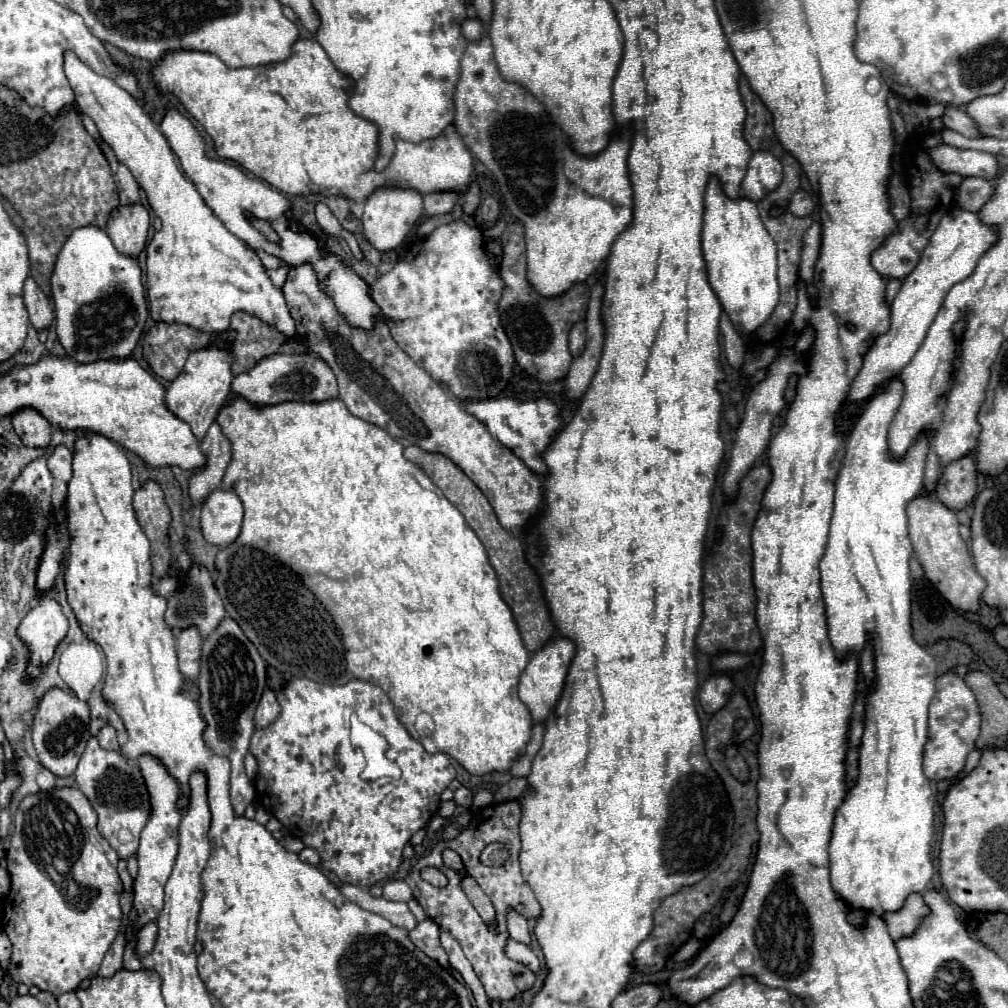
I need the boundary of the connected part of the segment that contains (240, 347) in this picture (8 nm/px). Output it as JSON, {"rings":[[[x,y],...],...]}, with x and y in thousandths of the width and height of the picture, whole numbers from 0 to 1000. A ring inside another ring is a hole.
{"rings":[[[240,308],[230,313],[228,325],[236,329],[234,339],[226,343],[232,351],[232,361],[230,361],[232,373],[246,369],[260,355],[274,351],[278,341],[284,337],[282,331],[274,329],[270,323],[262,321],[258,315]]]}

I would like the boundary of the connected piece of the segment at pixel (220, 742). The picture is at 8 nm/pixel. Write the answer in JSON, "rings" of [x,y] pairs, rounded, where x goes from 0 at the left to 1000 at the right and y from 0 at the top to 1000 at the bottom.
{"rings":[[[224,611],[218,617],[218,621],[200,639],[200,661],[198,661],[198,671],[196,671],[196,685],[198,685],[196,700],[198,700],[200,712],[204,716],[204,722],[202,722],[204,740],[212,748],[226,750],[226,754],[230,756],[230,800],[232,800],[234,810],[240,810],[244,800],[252,792],[252,782],[248,778],[248,772],[242,766],[242,750],[246,746],[248,730],[252,726],[252,704],[258,696],[258,690],[260,690],[262,683],[264,683],[264,659],[262,659],[260,651],[256,649],[254,641],[242,631],[236,617],[230,615],[228,611]]]}

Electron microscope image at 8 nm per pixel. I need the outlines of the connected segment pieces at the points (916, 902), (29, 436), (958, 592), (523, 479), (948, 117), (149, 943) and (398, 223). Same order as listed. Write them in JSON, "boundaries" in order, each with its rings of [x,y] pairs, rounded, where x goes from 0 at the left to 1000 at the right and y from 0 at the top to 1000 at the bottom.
{"boundaries":[[[[905,885],[899,891],[897,899],[893,903],[889,903],[889,905],[879,905],[877,913],[881,917],[881,925],[883,925],[885,933],[893,933],[893,931],[905,929],[921,907],[923,907],[923,901],[917,895],[915,887]]],[[[24,405],[20,409],[16,409],[12,413],[12,421],[16,431],[20,433],[20,437],[30,442],[42,442],[46,444],[50,440],[50,433],[52,433],[52,423],[46,415],[42,415],[42,411],[38,411],[32,405]]],[[[909,492],[899,502],[901,510],[901,528],[909,548],[911,558],[915,560],[919,573],[927,579],[927,583],[950,605],[968,607],[972,599],[972,591],[978,583],[976,573],[966,565],[962,548],[958,538],[950,530],[948,508],[927,492]]],[[[308,262],[288,266],[280,290],[294,317],[296,333],[308,349],[329,365],[335,375],[337,397],[349,411],[381,425],[391,435],[403,435],[425,448],[444,452],[480,488],[496,520],[510,532],[516,532],[520,520],[542,504],[536,472],[512,454],[508,446],[492,438],[476,417],[460,409],[438,381],[431,379],[423,367],[397,347],[381,319],[373,321],[369,329],[347,323],[317,286]]],[[[940,107],[935,115],[935,121],[938,127],[942,127],[958,137],[972,137],[974,135],[968,121],[954,107]]],[[[155,915],[145,917],[145,919],[137,925],[137,938],[135,938],[135,944],[137,944],[139,948],[151,944],[153,935],[155,935],[155,929],[157,929],[157,919],[155,919]]],[[[375,187],[369,190],[361,202],[359,212],[359,226],[361,236],[375,248],[385,250],[391,248],[399,238],[407,232],[407,228],[413,224],[419,210],[419,192],[413,188],[399,188],[399,187]]]]}

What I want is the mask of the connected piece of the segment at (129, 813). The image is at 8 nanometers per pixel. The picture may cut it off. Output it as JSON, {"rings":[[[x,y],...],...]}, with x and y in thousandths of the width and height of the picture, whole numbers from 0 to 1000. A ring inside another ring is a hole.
{"rings":[[[95,732],[87,734],[87,740],[77,756],[77,762],[73,766],[75,772],[75,780],[85,788],[85,792],[89,794],[89,798],[93,800],[95,808],[97,808],[97,825],[109,835],[109,839],[117,845],[119,851],[129,851],[135,841],[137,841],[137,833],[139,833],[139,825],[143,821],[143,817],[147,815],[147,784],[143,782],[143,772],[139,770],[139,762],[137,760],[129,760],[127,754],[119,748],[119,746],[109,746],[99,742]]]}

